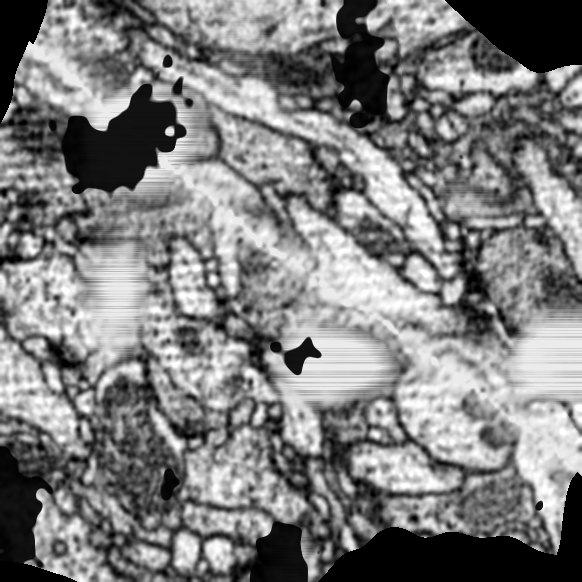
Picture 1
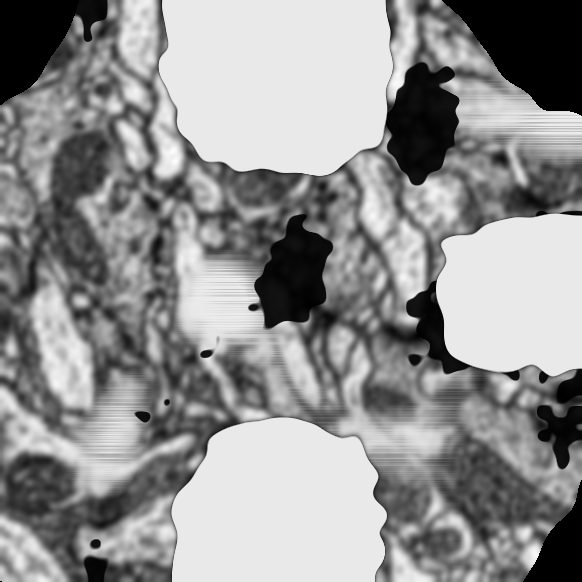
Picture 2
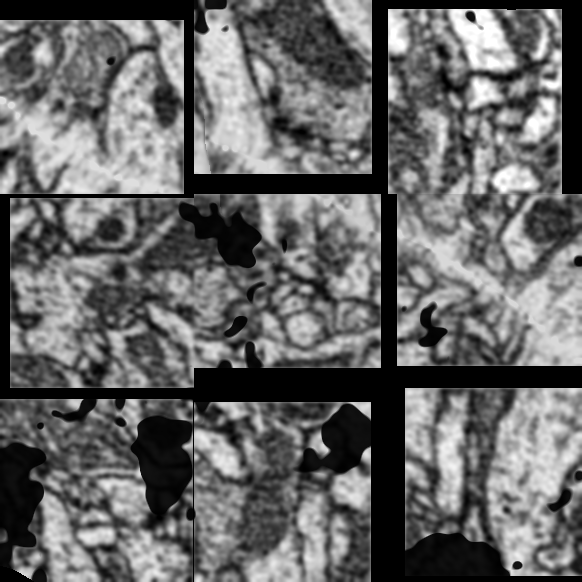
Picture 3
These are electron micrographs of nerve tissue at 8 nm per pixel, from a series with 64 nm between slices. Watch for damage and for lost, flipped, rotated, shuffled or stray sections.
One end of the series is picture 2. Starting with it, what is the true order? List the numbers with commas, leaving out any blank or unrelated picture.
2, 1, 3

